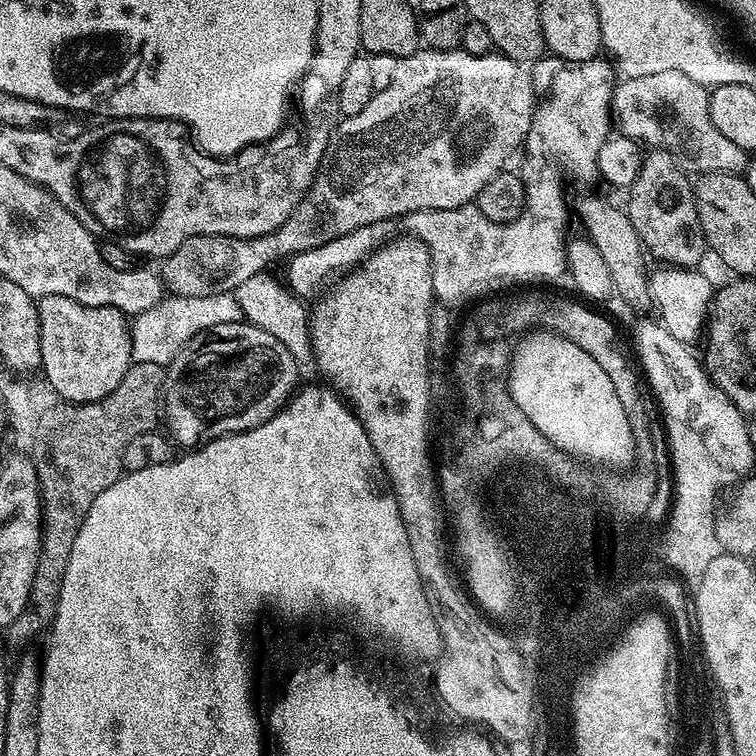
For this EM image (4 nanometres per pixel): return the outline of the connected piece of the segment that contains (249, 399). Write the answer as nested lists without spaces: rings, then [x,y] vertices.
[[[226,322],[192,336],[190,342],[167,365],[162,393],[162,420],[168,423],[166,432],[177,445],[192,450],[235,432],[245,432],[266,422],[297,391],[298,361],[266,330],[247,322]]]

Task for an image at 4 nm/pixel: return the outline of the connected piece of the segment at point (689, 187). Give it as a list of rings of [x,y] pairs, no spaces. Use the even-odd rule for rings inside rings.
[[[653,147],[644,153],[644,165],[638,170],[638,178],[626,190],[628,204],[626,211],[630,222],[634,222],[634,230],[638,230],[638,238],[643,242],[647,255],[656,262],[667,262],[672,266],[695,269],[696,264],[706,253],[704,233],[700,231],[700,219],[696,213],[696,194],[693,181],[684,167],[675,160],[674,155],[665,149]]]

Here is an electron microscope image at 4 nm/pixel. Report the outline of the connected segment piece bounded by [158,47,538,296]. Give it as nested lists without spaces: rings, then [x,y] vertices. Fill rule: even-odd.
[[[425,47],[409,56],[401,56],[390,86],[386,86],[386,90],[376,92],[374,98],[370,98],[370,103],[359,114],[343,117],[339,121],[341,124],[333,130],[332,137],[329,140],[327,137],[324,144],[324,156],[320,159],[320,165],[315,178],[312,179],[311,186],[308,188],[308,193],[298,202],[298,206],[290,214],[290,218],[286,218],[286,222],[282,226],[278,226],[278,230],[253,240],[230,238],[229,236],[191,236],[186,238],[186,242],[182,242],[182,246],[178,246],[178,250],[163,257],[161,264],[164,265],[158,268],[158,275],[163,280],[165,289],[173,296],[201,296],[202,294],[218,294],[219,292],[235,293],[236,288],[242,286],[242,282],[246,282],[246,278],[254,278],[258,273],[265,271],[269,267],[267,264],[274,260],[278,260],[282,256],[288,258],[299,252],[314,250],[318,246],[325,245],[326,242],[334,241],[334,238],[341,238],[343,235],[358,230],[359,227],[377,224],[383,220],[392,222],[395,221],[395,216],[403,218],[412,212],[421,212],[422,210],[454,210],[455,208],[463,209],[464,204],[471,205],[475,201],[476,195],[482,190],[482,186],[486,186],[486,182],[494,179],[497,172],[507,165],[504,163],[507,162],[508,155],[515,148],[517,151],[528,136],[530,122],[536,113],[538,95],[536,96],[536,88],[532,85],[531,74],[524,68],[527,67],[521,61],[511,60],[509,56],[502,56],[495,50],[486,54],[470,54],[463,50],[437,52],[434,48]]]

